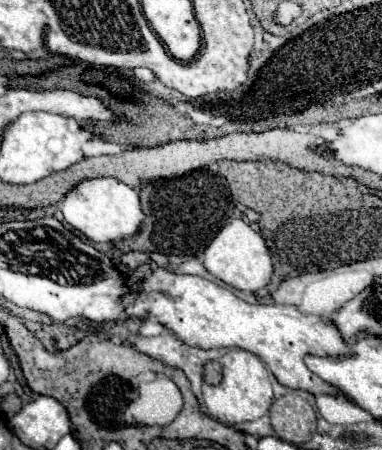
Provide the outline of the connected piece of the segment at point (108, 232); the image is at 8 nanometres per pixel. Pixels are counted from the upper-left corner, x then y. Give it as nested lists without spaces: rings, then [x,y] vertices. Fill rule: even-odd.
[[[116,178],[82,180],[70,192],[66,192],[66,196],[56,206],[58,210],[62,210],[64,220],[72,228],[80,230],[88,240],[96,244],[114,242],[136,234],[140,226],[140,214],[142,214],[138,192]]]

